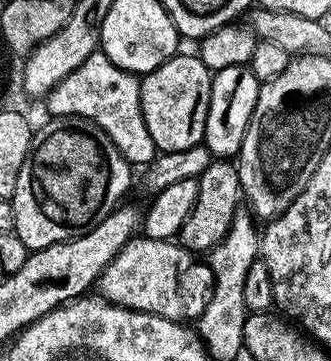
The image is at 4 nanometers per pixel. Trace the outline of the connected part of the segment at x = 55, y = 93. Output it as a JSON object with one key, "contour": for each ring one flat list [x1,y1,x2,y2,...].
{"contour":[[105,53,91,54,67,79,54,87,44,98,43,104,53,117,85,117,93,121,109,136,111,143,123,154,130,166,147,167,158,156,155,139,147,132,141,110,141,82,126,69,120,69]]}

